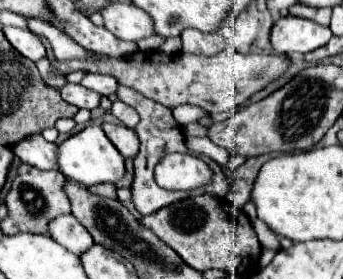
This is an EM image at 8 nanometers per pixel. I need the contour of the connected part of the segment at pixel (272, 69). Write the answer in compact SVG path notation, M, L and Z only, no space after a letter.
M138 50L122 58L90 52L86 58L74 58L66 62L54 58L50 64L58 74L64 74L64 76L74 70L112 74L118 82L134 88L144 98L160 102L168 108L192 104L192 106L204 108L208 114L236 110L252 94L260 92L264 86L280 78L290 68L290 60L278 54L240 54L236 50L224 50L214 56L186 54L186 52L164 54L158 50L148 50L148 52Z

